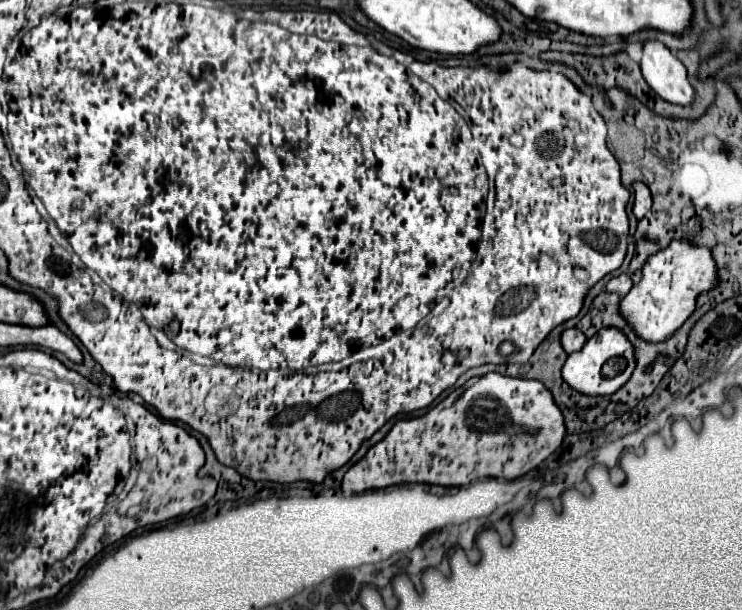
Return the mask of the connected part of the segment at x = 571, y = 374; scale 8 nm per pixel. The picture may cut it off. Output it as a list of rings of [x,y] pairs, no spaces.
[[[604,327],[590,337],[580,353],[572,353],[562,369],[564,381],[584,395],[612,395],[618,391],[636,369],[636,353],[632,341],[618,327]]]

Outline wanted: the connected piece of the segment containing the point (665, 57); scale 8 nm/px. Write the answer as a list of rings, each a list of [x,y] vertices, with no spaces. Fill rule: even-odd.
[[[646,39],[642,43],[640,69],[646,83],[666,101],[676,105],[688,105],[694,99],[694,89],[688,81],[686,67],[672,51],[658,39]]]

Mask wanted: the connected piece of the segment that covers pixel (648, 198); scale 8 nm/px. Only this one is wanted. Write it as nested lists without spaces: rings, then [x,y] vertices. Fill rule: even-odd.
[[[634,183],[634,215],[636,219],[642,219],[652,207],[652,195],[646,183]]]

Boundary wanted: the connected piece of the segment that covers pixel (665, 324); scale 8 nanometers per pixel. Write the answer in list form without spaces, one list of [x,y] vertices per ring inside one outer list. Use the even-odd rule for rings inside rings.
[[[672,241],[664,251],[652,255],[644,269],[642,281],[636,283],[622,299],[620,311],[634,331],[648,341],[668,339],[694,311],[696,297],[716,283],[716,263],[710,249],[694,247],[688,241]]]

